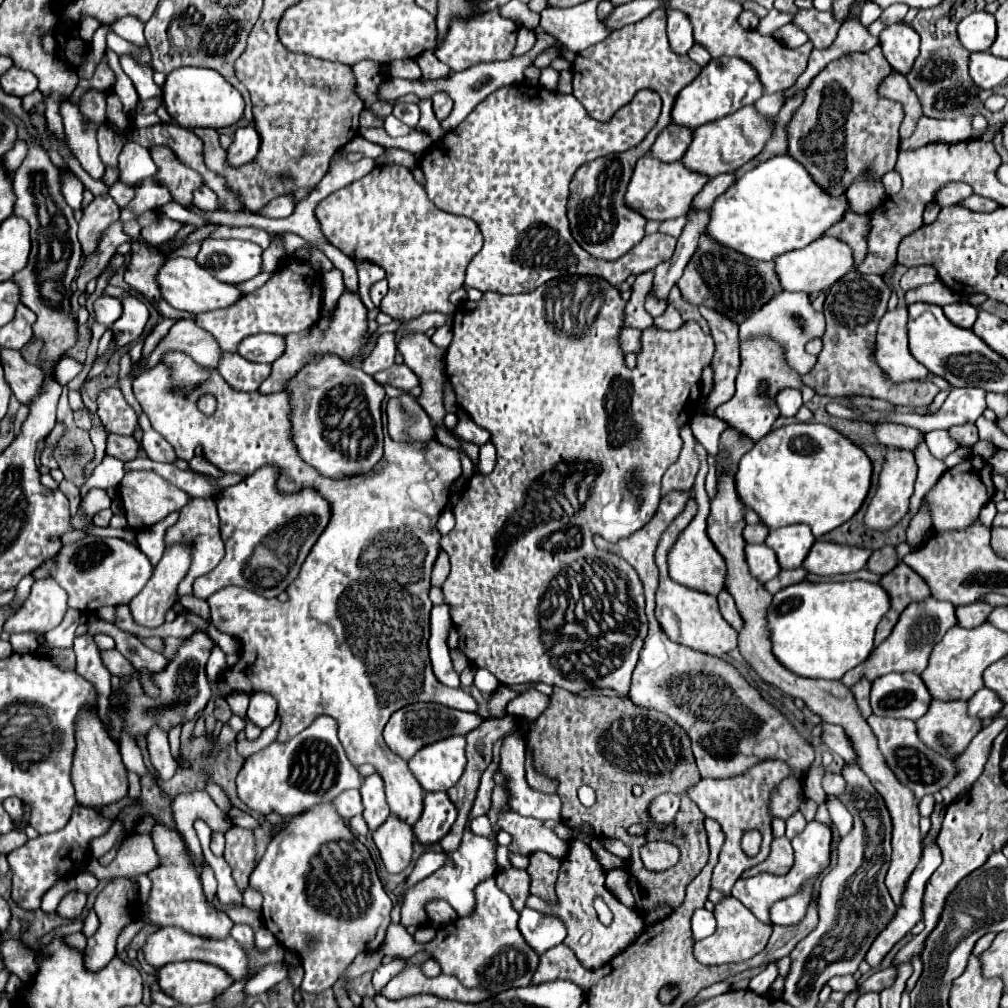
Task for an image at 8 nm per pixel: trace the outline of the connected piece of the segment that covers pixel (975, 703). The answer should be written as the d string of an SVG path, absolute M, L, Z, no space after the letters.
M982 688L968 700L968 714L984 720L984 718L992 718L996 712L1000 712L1002 706L1004 704L1000 700L996 700L988 688Z

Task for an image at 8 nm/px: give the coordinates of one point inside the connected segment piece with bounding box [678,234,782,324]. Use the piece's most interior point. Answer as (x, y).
(734, 286)

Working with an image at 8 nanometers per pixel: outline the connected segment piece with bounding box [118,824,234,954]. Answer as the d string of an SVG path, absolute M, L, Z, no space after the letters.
M156 824L150 832L156 854L160 856L160 866L148 872L148 878L152 882L150 896L144 904L136 908L132 914L130 924L126 924L118 936L118 954L128 946L128 942L146 926L178 926L188 934L196 934L200 938L212 938L212 940L224 940L230 936L230 930L234 922L228 918L226 912L214 908L202 888L196 864L186 848L186 842L182 834L166 824Z

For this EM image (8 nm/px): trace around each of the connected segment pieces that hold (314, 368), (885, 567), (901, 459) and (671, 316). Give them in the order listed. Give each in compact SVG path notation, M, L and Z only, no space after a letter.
M332 352L306 362L284 386L290 394L290 440L314 470L342 480L370 472L382 458L380 404L384 388L364 370L354 368Z
M884 546L884 548L872 552L872 556L870 556L868 564L866 564L866 570L882 576L882 574L890 572L896 564L898 564L898 560L896 560L894 546Z
M886 448L884 452L884 464L878 476L878 488L874 498L868 502L868 510L864 514L864 524L870 530L886 532L892 526L896 526L908 512L908 500L914 492L914 482L916 482L916 456L912 450L900 450L900 448Z
M668 304L666 312L660 318L654 318L654 326L664 328L664 330L678 330L678 328L682 328L682 324L684 324L684 320L672 304Z

